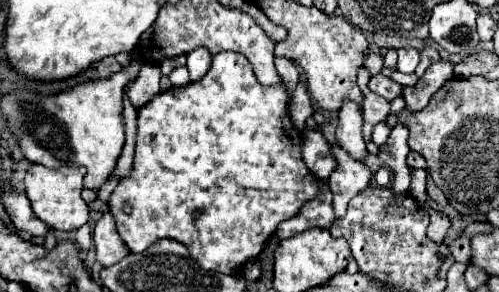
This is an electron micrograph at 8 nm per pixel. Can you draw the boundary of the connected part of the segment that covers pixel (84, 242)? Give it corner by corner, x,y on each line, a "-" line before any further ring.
87,223
77,229
76,243
83,251
87,251
87,249
89,249
93,243
92,235
90,234
91,231
92,229

